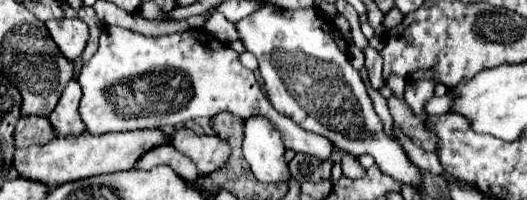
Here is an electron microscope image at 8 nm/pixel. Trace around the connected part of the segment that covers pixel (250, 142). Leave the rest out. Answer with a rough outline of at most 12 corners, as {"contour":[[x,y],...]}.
{"contour":[[246,119],[242,153],[262,183],[292,179],[280,133]]}

